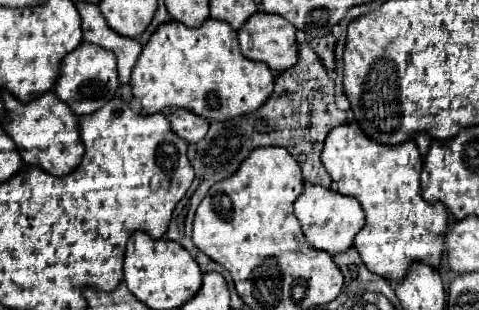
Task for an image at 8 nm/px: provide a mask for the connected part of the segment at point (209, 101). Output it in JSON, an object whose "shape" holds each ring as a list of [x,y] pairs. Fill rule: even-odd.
{"shape":[[[206,19],[200,27],[186,27],[184,23],[168,21],[158,25],[148,43],[142,47],[142,55],[132,69],[130,87],[132,95],[142,103],[144,113],[158,113],[166,107],[186,107],[208,121],[224,121],[234,115],[256,111],[274,89],[274,73],[266,63],[246,59],[240,53],[236,31],[226,21]]]}

